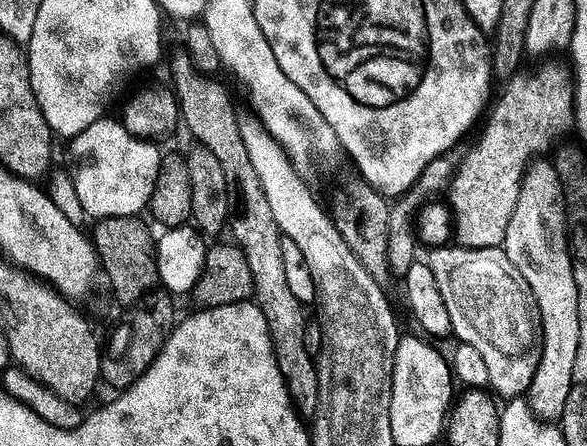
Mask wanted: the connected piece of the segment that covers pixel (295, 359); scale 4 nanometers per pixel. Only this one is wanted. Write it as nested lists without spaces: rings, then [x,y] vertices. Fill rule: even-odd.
[[[181,50],[174,58],[171,72],[175,82],[173,91],[179,102],[184,127],[187,126],[202,147],[216,155],[217,162],[225,173],[230,208],[228,229],[233,234],[234,243],[243,249],[249,261],[254,280],[253,298],[269,323],[275,357],[283,377],[286,378],[292,404],[295,405],[300,417],[314,419],[316,408],[320,404],[320,382],[318,365],[307,346],[307,310],[305,305],[294,297],[289,287],[285,258],[281,251],[283,235],[274,221],[273,210],[270,209],[269,200],[265,198],[265,190],[261,188],[261,180],[253,169],[253,162],[243,138],[241,119],[239,120],[224,86],[215,82],[216,79],[196,71],[186,51]]]

